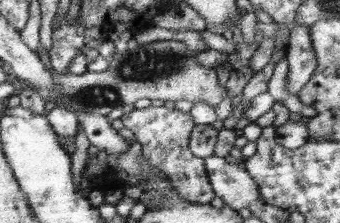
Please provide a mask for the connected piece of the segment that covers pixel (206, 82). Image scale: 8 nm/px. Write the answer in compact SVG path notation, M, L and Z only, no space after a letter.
M161 40L137 45L124 54L113 55L109 68L104 72L87 71L81 76L70 72L55 72L49 52L43 46L38 47L37 54L43 65L51 71L51 79L55 81L55 85L59 85L59 93L67 99L67 106L64 107L73 113L95 113L106 116L113 108L130 109L135 102L144 98L162 104L167 101L176 103L180 100L188 100L193 105L205 102L217 112L226 101L230 111L243 101L242 95L229 97L225 86L219 84L216 70L201 66L195 58L196 53L187 47L187 42L179 40Z

